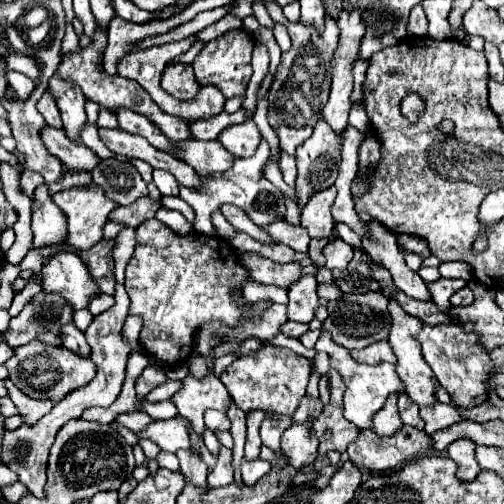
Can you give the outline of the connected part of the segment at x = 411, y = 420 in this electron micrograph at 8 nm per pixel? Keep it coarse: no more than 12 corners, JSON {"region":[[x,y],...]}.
{"region":[[400,394],[398,408],[404,424],[424,428],[418,404]]}

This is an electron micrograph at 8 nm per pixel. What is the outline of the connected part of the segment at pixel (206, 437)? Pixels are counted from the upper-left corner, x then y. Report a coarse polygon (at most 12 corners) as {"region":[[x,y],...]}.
{"region":[[204,430],[203,441],[213,455],[221,444],[212,431]]}

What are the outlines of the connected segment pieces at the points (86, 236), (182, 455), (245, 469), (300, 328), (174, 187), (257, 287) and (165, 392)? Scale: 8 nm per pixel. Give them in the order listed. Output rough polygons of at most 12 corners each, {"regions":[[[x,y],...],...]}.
{"regions":[[[96,184],[52,196],[68,220],[64,244],[76,252],[102,240],[118,204]],[[188,450],[176,452],[184,478],[208,488],[206,464]],[[242,462],[244,484],[256,484],[270,472],[270,462]],[[286,322],[282,332],[300,338],[308,332],[308,324]],[[153,170],[153,183],[163,196],[179,196],[172,174]],[[247,282],[248,302],[272,300],[286,305],[286,290],[274,285]],[[166,380],[144,396],[146,402],[168,400],[180,382]]]}

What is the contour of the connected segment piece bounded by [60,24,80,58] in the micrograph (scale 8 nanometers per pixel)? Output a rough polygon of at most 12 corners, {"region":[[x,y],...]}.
{"region":[[66,26],[62,40],[62,58],[66,54],[76,54],[80,50],[79,37]]}

